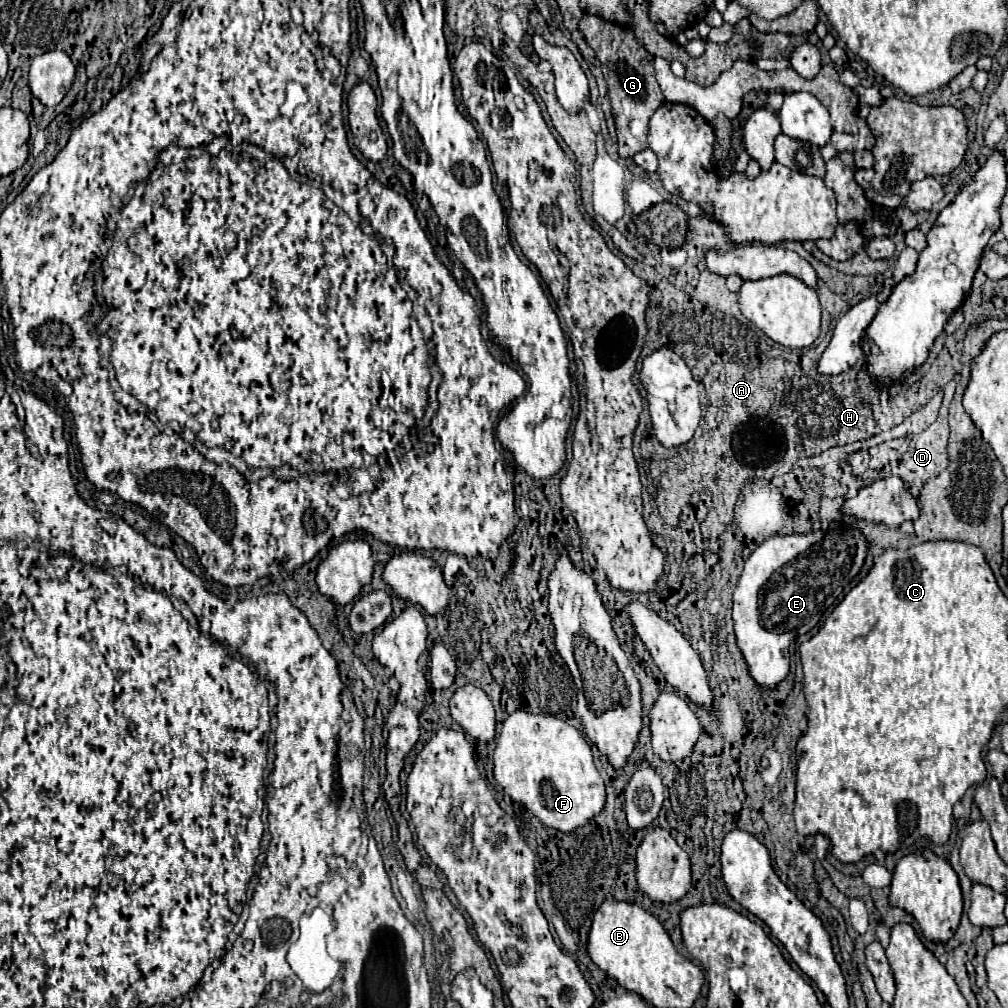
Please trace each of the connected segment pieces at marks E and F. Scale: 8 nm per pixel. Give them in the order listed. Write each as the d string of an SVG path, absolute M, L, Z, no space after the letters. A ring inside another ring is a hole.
M833 520L817 532L773 536L755 548L755 552L745 560L745 570L733 592L733 624L737 646L743 652L749 672L757 684L773 688L789 674L789 646L797 638L797 632L809 632L819 624L827 608L841 598L851 580L861 572L867 550L869 542L859 528Z
M515 710L503 722L493 754L493 764L495 780L505 790L505 794L509 794L515 802L523 802L527 810L531 810L545 826L551 826L559 832L573 832L575 828L583 826L593 816L597 816L605 806L605 784L593 764L591 748L583 734L563 718Z

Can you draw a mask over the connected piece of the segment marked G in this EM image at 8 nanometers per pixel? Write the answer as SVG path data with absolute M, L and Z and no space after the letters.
M585 14L579 22L579 30L585 36L587 44L595 50L603 76L609 88L609 100L613 108L613 118L617 126L617 144L619 144L619 158L633 158L637 152L647 148L647 132L649 120L657 112L657 108L665 102L663 92L655 80L653 56L639 44L631 28L619 26L615 22L607 22L599 16Z

